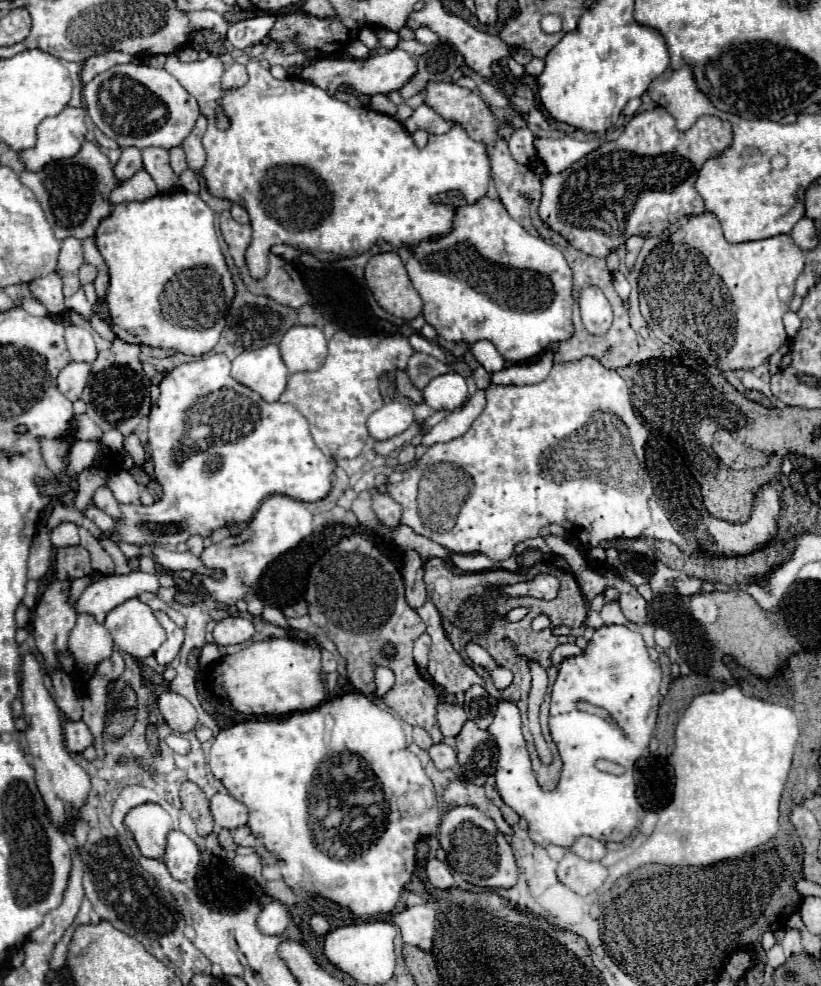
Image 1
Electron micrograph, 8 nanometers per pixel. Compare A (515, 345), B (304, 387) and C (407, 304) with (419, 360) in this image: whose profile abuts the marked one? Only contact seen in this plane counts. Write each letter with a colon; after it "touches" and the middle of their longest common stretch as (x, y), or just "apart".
A: apart
B: touches (408, 359)
C: apart

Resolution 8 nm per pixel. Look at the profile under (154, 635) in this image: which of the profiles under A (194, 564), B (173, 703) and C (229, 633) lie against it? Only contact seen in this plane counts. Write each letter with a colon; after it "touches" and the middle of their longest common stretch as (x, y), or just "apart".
A: apart
B: apart
C: apart

